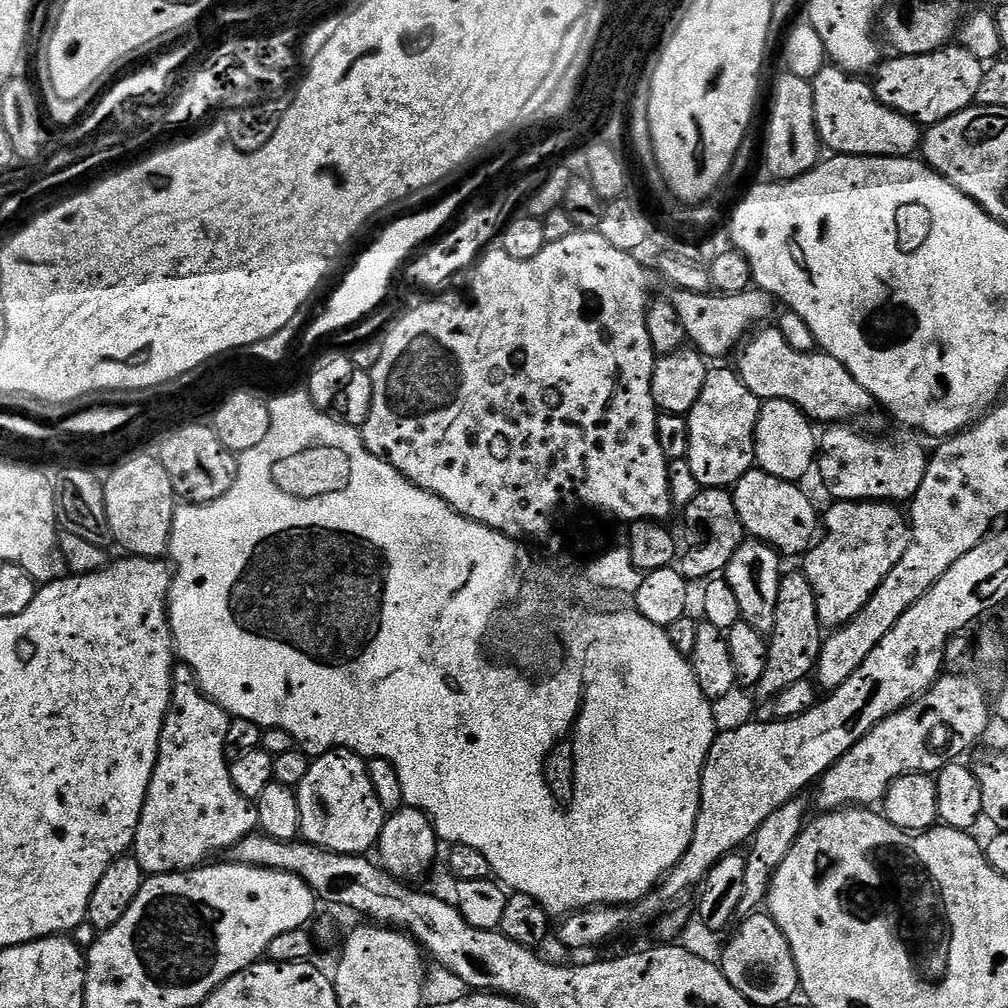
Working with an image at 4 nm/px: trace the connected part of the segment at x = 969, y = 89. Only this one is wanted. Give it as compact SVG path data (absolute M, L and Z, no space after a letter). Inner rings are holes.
M945 46L921 56L899 54L885 59L875 69L877 100L888 108L910 117L921 126L931 126L976 104L978 86L982 86L985 65L974 54L959 46Z

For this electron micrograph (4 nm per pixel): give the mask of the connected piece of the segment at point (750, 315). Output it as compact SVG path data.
M755 286L742 294L734 294L733 296L719 294L708 296L707 291L677 291L675 295L674 303L684 327L685 337L691 341L697 352L708 358L726 355L732 347L735 349L753 329L771 321L768 319L772 316L772 304L774 305L772 295Z

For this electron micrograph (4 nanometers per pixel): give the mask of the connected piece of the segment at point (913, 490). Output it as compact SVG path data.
M848 424L828 426L818 436L818 472L826 491L833 501L879 500L903 505L911 502L926 478L929 453L916 440L895 444L892 440L875 440L855 432Z

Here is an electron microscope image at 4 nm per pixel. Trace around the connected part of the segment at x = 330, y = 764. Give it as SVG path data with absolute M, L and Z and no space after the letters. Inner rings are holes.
M335 748L312 760L306 778L296 789L298 810L302 814L300 836L317 848L338 854L362 856L380 843L386 813L374 786L370 786L370 774L365 757L348 748Z

